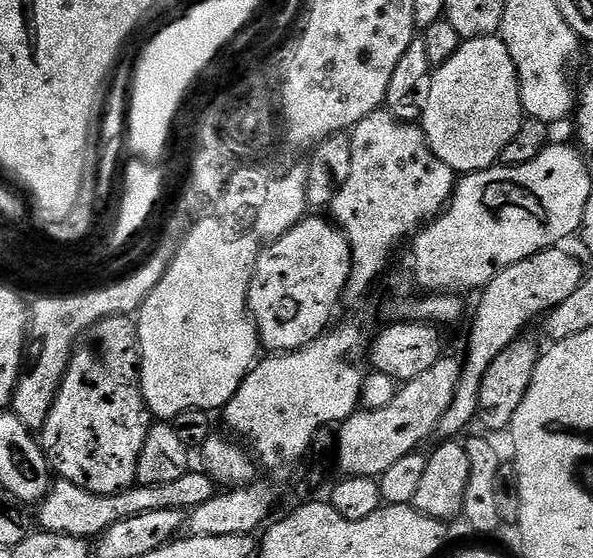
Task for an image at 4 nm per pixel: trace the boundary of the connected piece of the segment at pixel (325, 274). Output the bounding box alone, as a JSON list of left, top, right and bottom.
[247,215,351,353]

